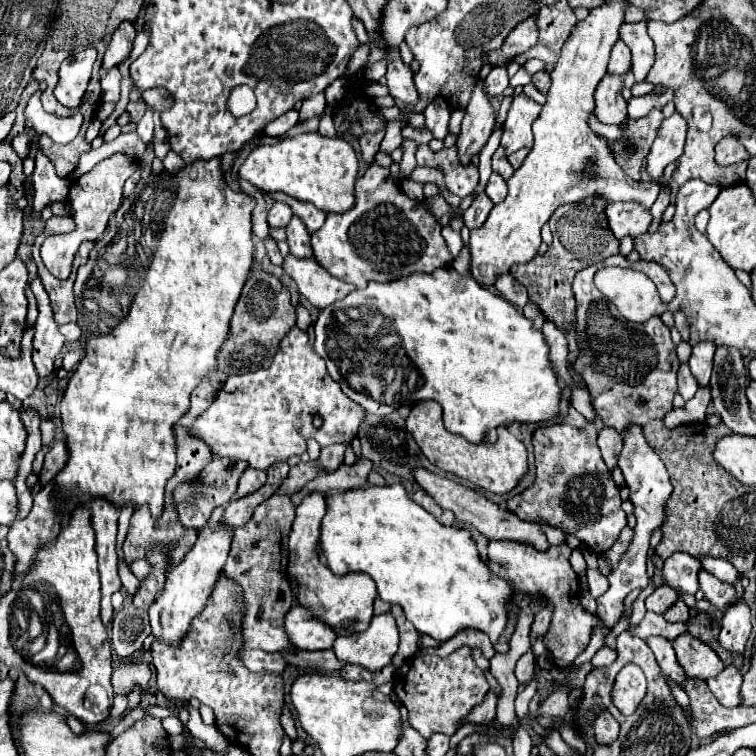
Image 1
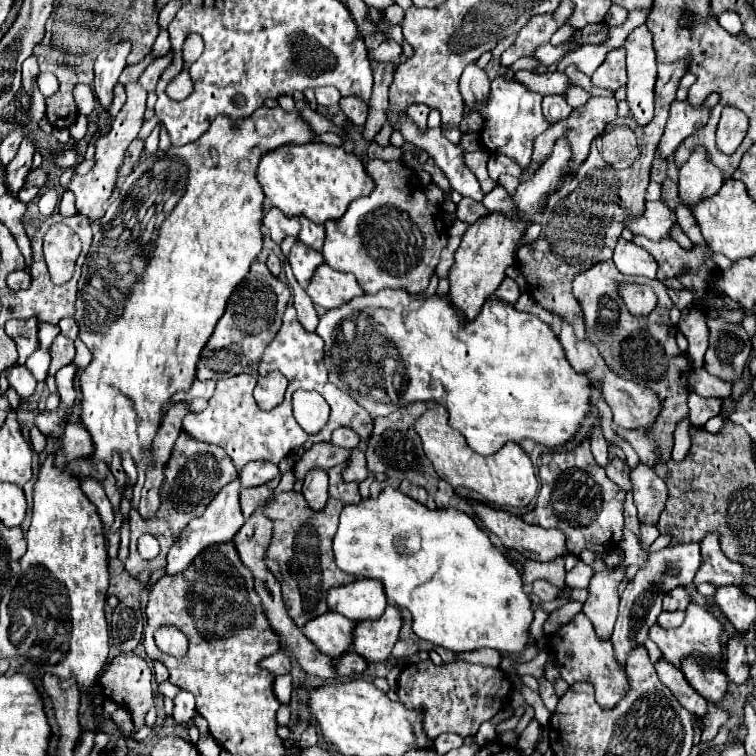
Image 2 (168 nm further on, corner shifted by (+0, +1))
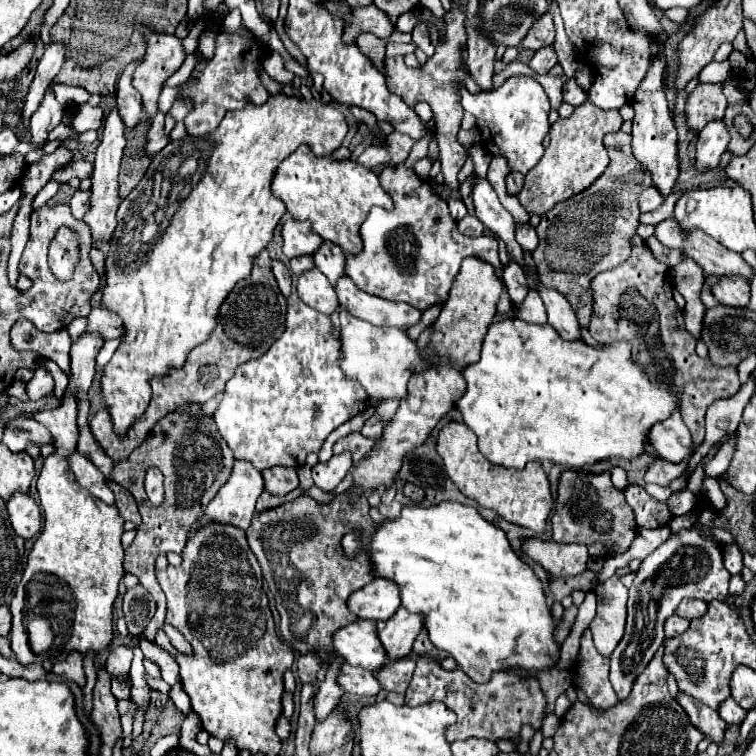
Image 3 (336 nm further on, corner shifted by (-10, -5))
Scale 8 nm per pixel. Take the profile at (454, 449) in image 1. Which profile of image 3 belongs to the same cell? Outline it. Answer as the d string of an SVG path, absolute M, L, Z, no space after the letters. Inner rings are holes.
M450 421L440 429L436 451L444 461L448 477L466 497L478 501L482 507L494 509L510 523L528 527L536 533L544 531L546 519L552 509L552 493L548 477L540 463L528 463L522 471L506 471L504 467L494 467L478 451L476 435L460 421Z

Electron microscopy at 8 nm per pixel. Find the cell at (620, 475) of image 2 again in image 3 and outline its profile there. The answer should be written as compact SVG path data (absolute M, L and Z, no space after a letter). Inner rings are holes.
M628 485L624 489L624 497L626 497L628 505L634 509L638 527L656 529L656 527L668 523L668 519L672 517L668 505L656 501L654 497L650 497L644 491L644 487L640 487L640 485Z

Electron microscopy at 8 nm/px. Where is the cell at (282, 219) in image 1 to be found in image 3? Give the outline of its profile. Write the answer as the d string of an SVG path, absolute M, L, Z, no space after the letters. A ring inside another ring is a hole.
M284 217L282 237L284 237L284 255L288 259L298 255L312 255L322 243L322 237L310 229L310 223L296 221L292 217Z

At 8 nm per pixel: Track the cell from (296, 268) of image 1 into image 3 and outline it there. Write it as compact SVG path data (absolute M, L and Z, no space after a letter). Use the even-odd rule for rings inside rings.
M346 275L336 283L338 309L350 311L354 317L364 319L372 325L392 325L392 327L412 327L420 321L422 311L410 307L408 303L394 303L382 297L360 291L352 279Z

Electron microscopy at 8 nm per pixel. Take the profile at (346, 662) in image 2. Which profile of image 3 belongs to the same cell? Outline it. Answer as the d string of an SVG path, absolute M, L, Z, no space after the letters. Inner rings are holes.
M398 659L398 661L386 663L386 667L378 669L374 675L386 691L404 693L408 689L410 679L412 679L414 665L416 665L416 661L412 661L412 659Z

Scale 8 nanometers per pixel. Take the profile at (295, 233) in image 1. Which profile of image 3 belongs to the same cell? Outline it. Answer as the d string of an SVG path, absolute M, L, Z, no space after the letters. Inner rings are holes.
M312 267L298 277L296 289L298 289L298 297L306 305L310 305L312 309L316 309L324 315L330 315L332 311L338 309L338 299L336 299L334 287L330 285L328 277L318 267Z

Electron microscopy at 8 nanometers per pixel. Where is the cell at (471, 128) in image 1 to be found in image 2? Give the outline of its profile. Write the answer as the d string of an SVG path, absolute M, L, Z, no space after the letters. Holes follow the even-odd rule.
M470 63L460 77L460 93L464 97L464 103L470 109L474 109L476 103L488 97L488 89L490 89L490 79L486 71L480 69L476 63Z

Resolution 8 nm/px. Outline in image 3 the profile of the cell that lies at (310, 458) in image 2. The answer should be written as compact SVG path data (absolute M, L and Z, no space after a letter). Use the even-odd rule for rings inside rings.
M350 433L344 439L338 439L334 445L334 453L340 455L342 451L350 451L352 461L358 463L358 459L364 459L368 455L368 451L372 449L374 439L366 439L360 433Z

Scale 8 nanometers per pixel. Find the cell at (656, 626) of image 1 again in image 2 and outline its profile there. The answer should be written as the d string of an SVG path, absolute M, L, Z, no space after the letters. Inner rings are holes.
M690 603L686 607L686 619L678 629L662 629L660 625L654 625L650 629L650 639L660 647L664 661L672 663L674 667L680 669L682 661L690 655L690 653L700 653L702 655L702 665L706 667L720 667L722 665L722 643L720 643L720 635L722 635L722 623L710 613L708 607Z

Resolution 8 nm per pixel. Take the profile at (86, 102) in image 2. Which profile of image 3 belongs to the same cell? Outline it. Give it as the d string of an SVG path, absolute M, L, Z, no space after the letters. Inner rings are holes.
M54 83L52 89L54 89L54 95L56 95L56 101L62 103L62 105L68 105L68 103L84 105L92 97L92 93L88 93L84 87L58 85L58 83Z

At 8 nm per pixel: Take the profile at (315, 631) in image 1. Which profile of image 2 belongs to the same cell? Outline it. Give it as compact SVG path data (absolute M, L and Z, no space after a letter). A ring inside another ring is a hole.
M326 613L322 617L308 621L302 633L320 649L320 653L336 659L350 651L350 645L354 641L354 627L356 623L348 621L344 615Z

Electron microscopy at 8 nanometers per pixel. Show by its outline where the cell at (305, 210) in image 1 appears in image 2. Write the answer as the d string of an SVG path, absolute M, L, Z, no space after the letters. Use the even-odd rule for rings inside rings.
M300 219L300 223L302 223L302 231L300 231L298 239L300 239L304 245L320 251L322 245L324 245L324 239L326 239L324 225L312 225L312 221L304 221L304 219Z

